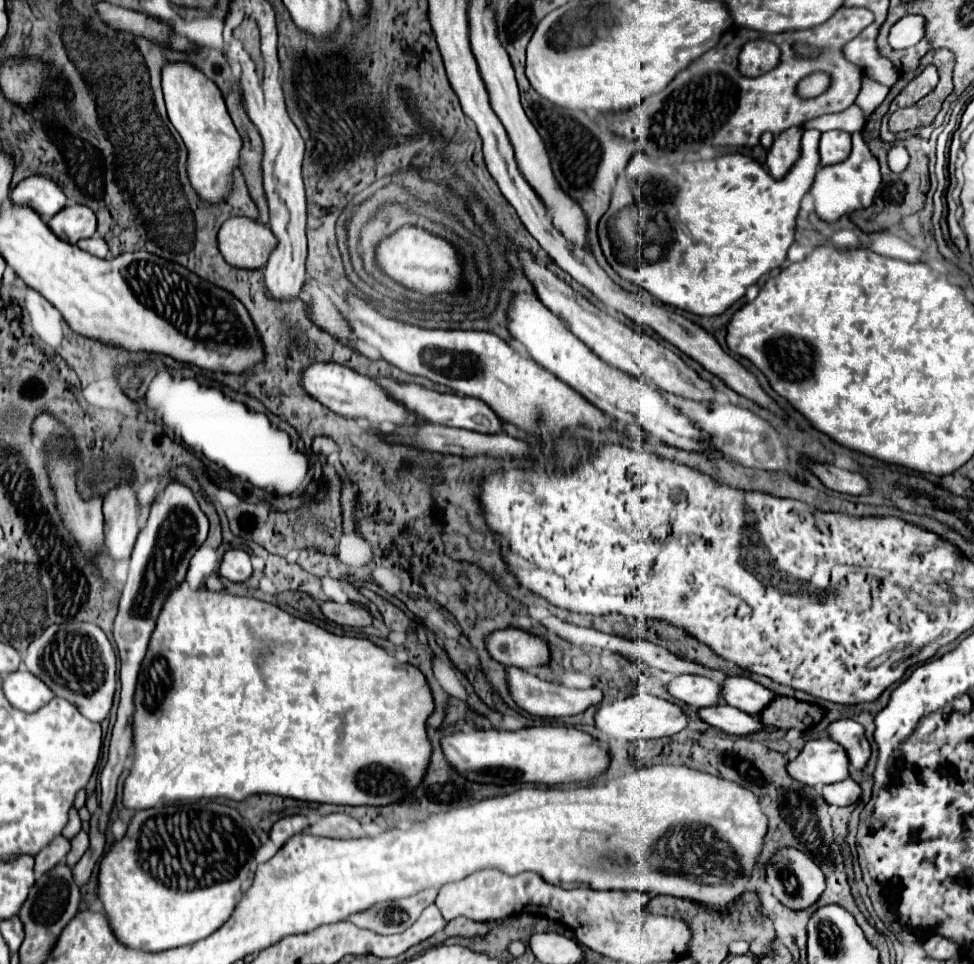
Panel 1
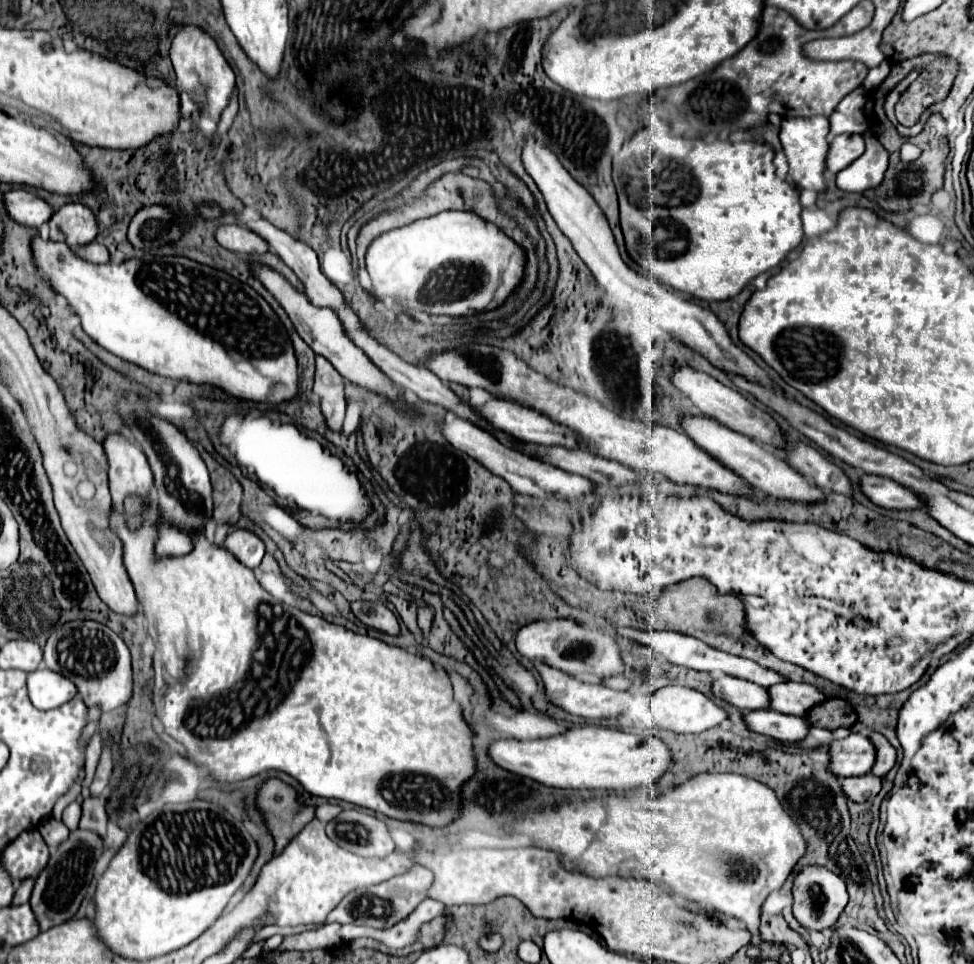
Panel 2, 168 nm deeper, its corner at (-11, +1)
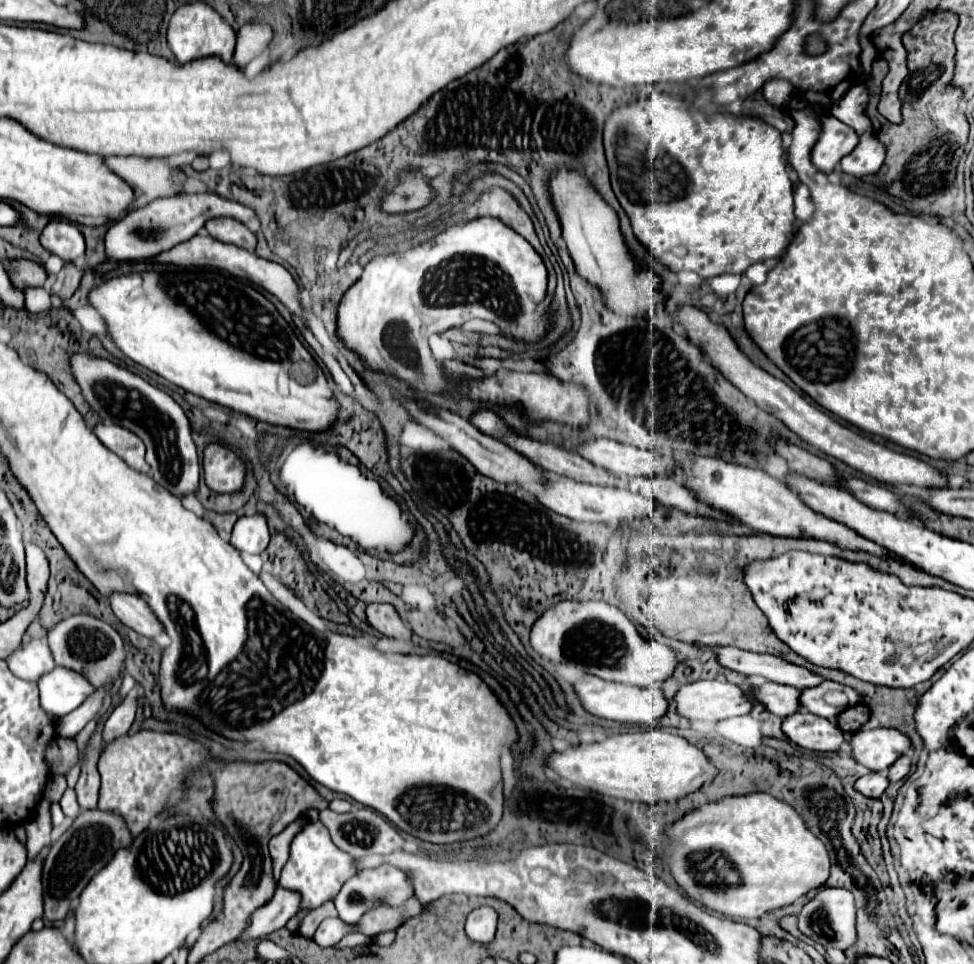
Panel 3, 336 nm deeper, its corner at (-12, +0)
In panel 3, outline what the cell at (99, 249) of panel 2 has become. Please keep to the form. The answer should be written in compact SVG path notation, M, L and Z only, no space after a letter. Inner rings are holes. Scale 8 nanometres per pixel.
M72 263L64 265L62 271L60 271L58 277L56 277L56 283L54 283L52 289L50 289L50 295L52 295L52 297L58 297L60 301L70 299L70 297L74 295L74 291L78 289L78 283L80 283L82 275L84 275L84 271L78 269L76 265L72 265Z

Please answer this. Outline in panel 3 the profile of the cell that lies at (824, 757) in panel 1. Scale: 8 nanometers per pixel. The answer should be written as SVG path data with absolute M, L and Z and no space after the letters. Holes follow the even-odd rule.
M880 727L856 731L850 745L858 763L872 771L886 773L888 767L912 747L912 741L898 729Z

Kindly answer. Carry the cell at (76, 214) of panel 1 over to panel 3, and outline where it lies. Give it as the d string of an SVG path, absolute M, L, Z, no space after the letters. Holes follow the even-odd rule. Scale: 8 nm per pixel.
M50 221L40 235L40 243L48 253L60 257L64 263L76 263L84 259L84 237L70 221Z

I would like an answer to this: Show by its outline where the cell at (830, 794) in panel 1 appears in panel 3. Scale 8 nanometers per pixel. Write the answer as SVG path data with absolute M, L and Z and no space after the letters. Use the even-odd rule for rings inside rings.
M872 771L856 781L856 789L866 797L880 797L888 785L890 785L890 781L888 781L886 773L880 773L880 771Z

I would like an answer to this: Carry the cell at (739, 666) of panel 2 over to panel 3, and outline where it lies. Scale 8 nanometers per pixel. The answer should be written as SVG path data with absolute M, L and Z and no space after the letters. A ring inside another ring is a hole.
M714 647L714 651L720 659L720 665L744 675L762 675L770 681L800 687L800 689L816 687L824 681L822 675L812 673L810 669L794 665L776 655L752 653L738 647Z

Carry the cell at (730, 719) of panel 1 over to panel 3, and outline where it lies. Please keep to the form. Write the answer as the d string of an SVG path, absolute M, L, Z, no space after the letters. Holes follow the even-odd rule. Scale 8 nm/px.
M808 711L790 715L784 721L782 731L792 743L810 751L838 751L846 741L844 731L838 727L838 723L812 715Z

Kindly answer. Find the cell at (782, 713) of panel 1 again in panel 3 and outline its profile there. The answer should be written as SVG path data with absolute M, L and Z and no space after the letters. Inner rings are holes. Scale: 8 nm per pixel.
M856 705L838 717L838 725L846 733L856 733L868 719L870 719L870 709L866 705Z

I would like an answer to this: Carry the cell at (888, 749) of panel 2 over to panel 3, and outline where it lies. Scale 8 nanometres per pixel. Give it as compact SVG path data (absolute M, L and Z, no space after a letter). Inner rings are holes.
M902 755L902 757L890 767L890 771L888 771L888 779L890 779L892 783L904 779L904 777L910 773L910 765L912 765L912 759L910 759L908 755Z

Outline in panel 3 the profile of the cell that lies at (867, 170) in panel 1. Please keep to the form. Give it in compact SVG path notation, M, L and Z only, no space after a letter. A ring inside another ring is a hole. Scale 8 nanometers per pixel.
M864 133L860 135L858 147L854 147L854 151L848 153L840 161L840 165L844 173L850 173L854 177L864 177L876 173L882 161L884 161L884 145L872 133Z

